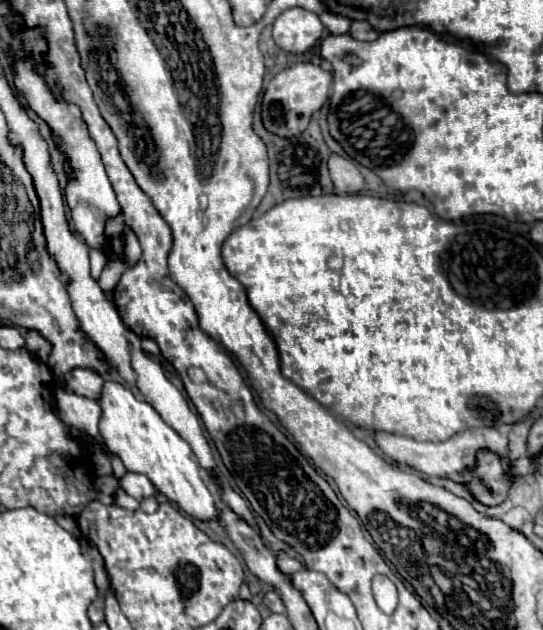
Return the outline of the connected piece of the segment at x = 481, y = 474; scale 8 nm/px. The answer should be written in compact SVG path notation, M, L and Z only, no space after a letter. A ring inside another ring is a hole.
M477 450L473 468L461 474L461 484L471 492L471 496L485 506L501 506L515 482L513 474L507 474L499 454L491 450Z

